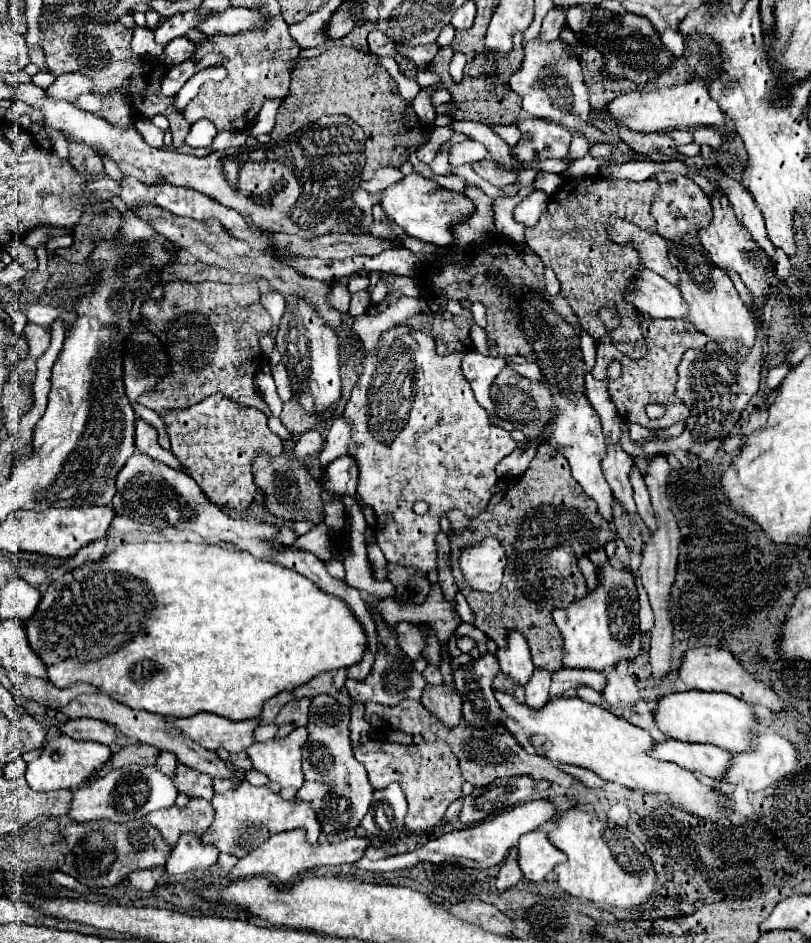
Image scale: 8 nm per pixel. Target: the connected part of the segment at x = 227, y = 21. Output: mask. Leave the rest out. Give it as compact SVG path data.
M229 7L229 11L211 15L211 19L205 19L203 23L199 23L197 29L205 35L235 35L249 29L259 29L265 19L267 17L257 11L243 9L243 7L239 9Z

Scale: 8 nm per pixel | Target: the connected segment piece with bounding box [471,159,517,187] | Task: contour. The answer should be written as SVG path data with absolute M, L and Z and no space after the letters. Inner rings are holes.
M483 159L483 161L479 161L479 163L471 163L471 167L473 167L473 171L475 171L481 179L489 181L489 183L495 185L495 187L503 187L503 185L515 183L515 179L517 179L517 175L513 175L513 173L501 173L501 171L495 167L495 163L489 161L489 159Z

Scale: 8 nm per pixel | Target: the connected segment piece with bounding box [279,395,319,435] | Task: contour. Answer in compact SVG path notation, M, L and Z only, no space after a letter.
M295 395L283 405L283 411L279 415L281 423L293 433L293 435L301 435L305 431L311 431L317 427L319 423L319 415L309 413L303 409L303 405L299 403L299 399L295 399Z

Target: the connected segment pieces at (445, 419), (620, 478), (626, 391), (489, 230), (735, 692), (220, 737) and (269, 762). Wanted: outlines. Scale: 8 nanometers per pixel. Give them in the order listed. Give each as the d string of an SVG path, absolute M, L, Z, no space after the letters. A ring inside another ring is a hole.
M405 325L385 331L379 339L379 347L369 353L365 371L345 405L345 417L353 425L349 455L359 461L357 493L375 511L377 545L389 563L429 573L437 567L435 537L441 531L441 515L451 509L461 509L469 519L477 517L493 495L491 487L497 483L495 465L507 457L517 443L509 431L493 425L485 409L475 401L469 381L465 381L461 373L461 355L451 353L439 357L431 335ZM419 499L429 505L425 515L413 511L413 503Z
M609 443L607 445L607 455L603 457L603 475L613 491L613 495L625 505L627 513L633 515L633 519L637 521L637 525L641 527L641 533L643 533L643 541L649 541L651 533L649 529L645 527L645 523L641 521L641 517L637 515L637 509L635 509L635 501L633 501L633 491L631 491L631 483L629 483L629 471L631 471L631 455L627 455L617 443Z
M643 317L643 335L647 339L649 353L645 355L645 361L633 361L625 357L623 353L617 353L613 343L609 339L597 341L597 361L591 371L595 379L605 379L609 383L609 393L613 397L613 403L617 412L629 423L639 423L645 429L663 429L663 423L677 423L685 421L689 417L689 407L675 397L675 383L677 383L677 365L681 363L681 357L687 349L699 349L707 343L707 335L697 331L689 321L685 319L651 319ZM613 361L621 363L621 375L617 379L609 379L607 369ZM649 403L661 403L667 407L667 415L651 421L645 415L645 407Z
M466 187L465 195L475 201L475 213L465 223L456 225L453 230L454 245L467 248L489 239L495 229L495 213L493 213L493 199L489 199L479 187Z
M695 647L695 649L689 649L685 655L683 655L683 661L681 661L681 667L679 667L679 679L691 687L691 689L701 689L701 691L721 691L721 693L729 693L745 703L751 703L751 705L763 705L767 709L773 709L773 711L779 711L783 707L783 701L781 697L771 691L765 683L761 681L755 681L755 677L751 677L741 665L739 661L719 649L719 647Z
M197 713L187 719L175 719L173 723L209 751L225 749L227 753L241 753L255 741L253 731L259 719L231 721L213 713Z
M299 727L283 739L253 743L247 749L247 755L251 757L255 771L265 773L271 781L279 783L281 787L299 789L303 785L301 751L305 741L307 741L307 729Z

